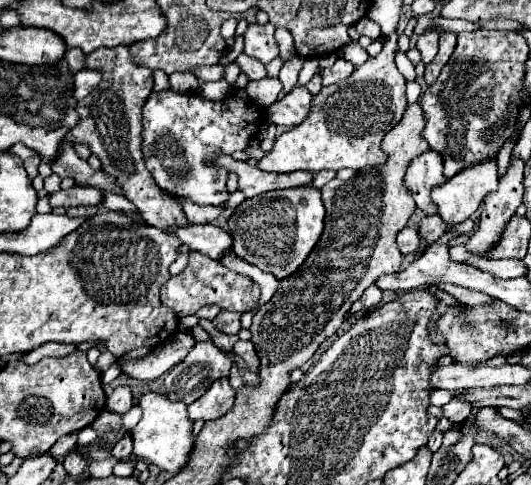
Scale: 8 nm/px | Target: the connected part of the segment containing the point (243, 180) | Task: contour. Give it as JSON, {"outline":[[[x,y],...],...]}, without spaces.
{"outline":[[[218,157],[216,163],[220,167],[226,167],[226,171],[238,175],[238,189],[244,191],[246,197],[256,197],[274,189],[314,185],[314,173],[310,171],[294,171],[290,175],[278,175],[278,173],[256,169],[244,161],[234,161],[232,157]]]}

